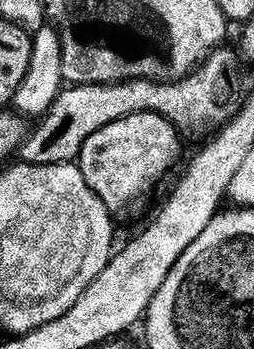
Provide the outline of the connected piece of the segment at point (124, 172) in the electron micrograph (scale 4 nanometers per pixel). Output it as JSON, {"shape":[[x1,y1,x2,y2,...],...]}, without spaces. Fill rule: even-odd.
{"shape":[[154,111,135,112,131,116,123,116,119,120,111,120,111,124,103,124,103,128,91,132,87,140,83,140,83,148,76,156,76,164,83,172,83,180,87,180,87,188,103,200,110,212,125,210,173,161,177,158,177,149,181,142,177,139,179,130,164,116]]}

